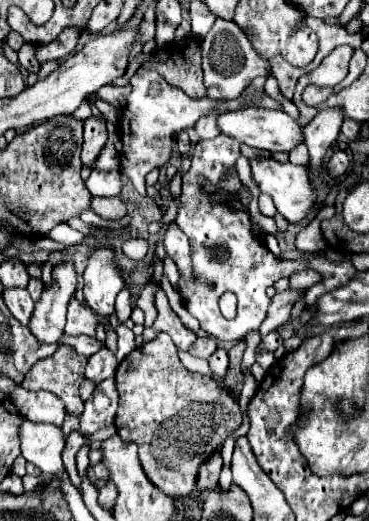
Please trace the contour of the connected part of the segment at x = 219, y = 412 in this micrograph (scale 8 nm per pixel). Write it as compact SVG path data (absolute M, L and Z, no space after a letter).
M157 336L151 342L135 348L117 368L117 390L119 390L119 412L117 432L121 438L129 438L139 446L139 460L153 484L169 496L185 496L193 490L197 468L213 450L221 448L229 432L239 428L241 412L237 402L221 390L211 376L189 372L177 354L177 346L169 336Z

